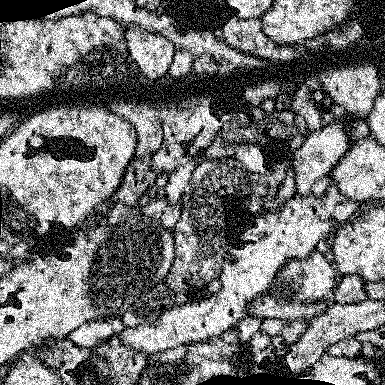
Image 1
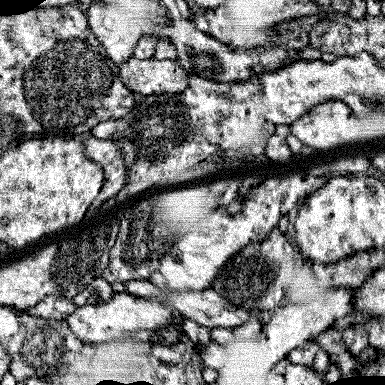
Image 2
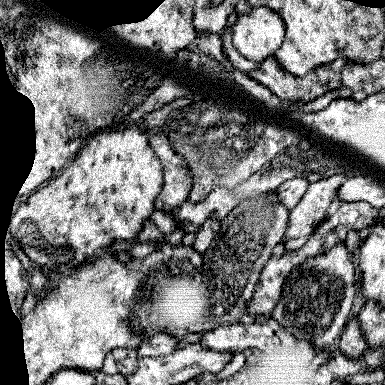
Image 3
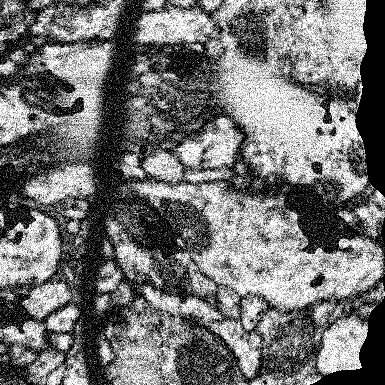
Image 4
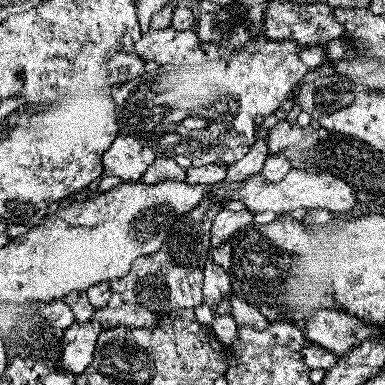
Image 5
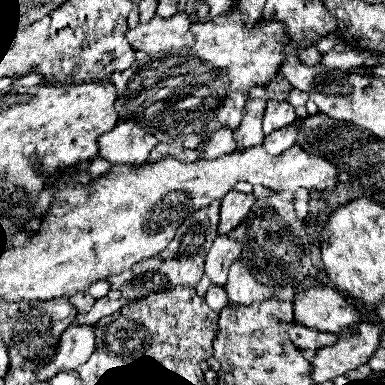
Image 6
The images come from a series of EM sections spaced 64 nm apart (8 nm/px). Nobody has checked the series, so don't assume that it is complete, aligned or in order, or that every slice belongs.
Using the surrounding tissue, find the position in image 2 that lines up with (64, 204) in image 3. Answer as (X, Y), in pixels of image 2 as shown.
(1, 195)

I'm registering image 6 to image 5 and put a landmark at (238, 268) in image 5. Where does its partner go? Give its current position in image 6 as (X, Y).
(246, 246)

